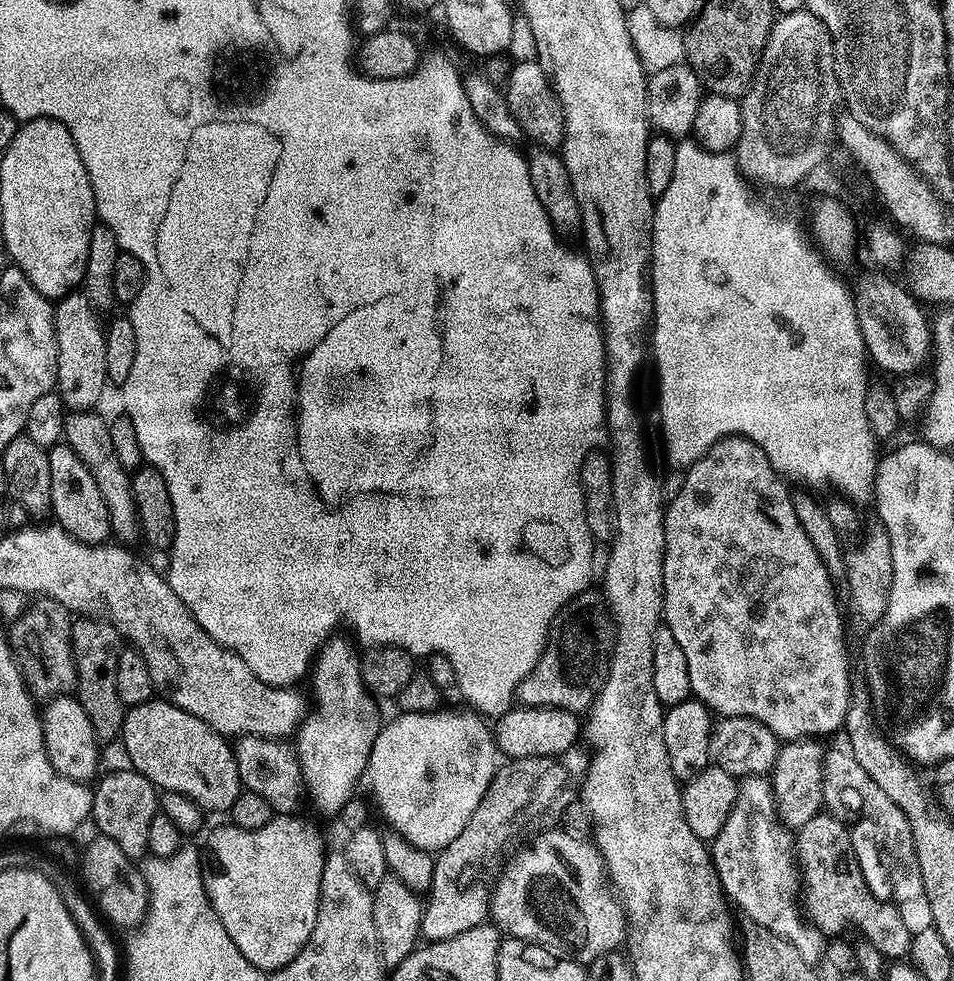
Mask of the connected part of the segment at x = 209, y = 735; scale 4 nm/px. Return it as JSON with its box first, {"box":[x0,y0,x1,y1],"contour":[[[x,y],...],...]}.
{"box":[119,698,242,813],"contour":[[[153,698],[128,708],[124,714],[124,728],[120,731],[119,739],[124,740],[124,752],[129,760],[127,763],[135,771],[143,774],[157,789],[186,794],[186,798],[193,800],[205,813],[227,813],[234,806],[234,798],[238,798],[242,790],[233,745],[209,724],[202,722],[202,718],[194,718],[194,714],[174,706],[166,699]]]}

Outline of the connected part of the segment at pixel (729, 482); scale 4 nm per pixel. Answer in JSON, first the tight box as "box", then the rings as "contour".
{"box":[662,436,854,741],"contour":[[[723,436],[716,441],[700,459],[693,464],[687,465],[685,471],[685,485],[679,491],[678,496],[667,505],[664,513],[664,565],[662,566],[662,578],[664,579],[664,614],[663,623],[670,630],[670,634],[674,634],[674,639],[678,641],[678,646],[682,646],[682,654],[686,654],[686,667],[690,670],[690,686],[692,687],[692,696],[697,700],[701,700],[709,710],[719,714],[721,717],[726,716],[745,716],[746,718],[754,718],[758,722],[762,722],[762,726],[766,726],[781,741],[802,740],[805,738],[821,738],[827,732],[840,732],[844,727],[844,719],[846,718],[846,710],[848,709],[848,700],[854,691],[852,680],[848,677],[848,648],[844,645],[844,620],[840,617],[840,608],[836,605],[836,592],[832,575],[826,570],[826,566],[822,562],[822,558],[818,556],[818,550],[814,548],[814,542],[810,542],[810,538],[806,538],[806,530],[802,530],[802,522],[798,522],[798,514],[794,514],[794,506],[790,499],[789,489],[784,489],[785,481],[782,479],[781,473],[770,462],[770,458],[766,458],[766,454],[752,440],[747,440],[745,436]]]}

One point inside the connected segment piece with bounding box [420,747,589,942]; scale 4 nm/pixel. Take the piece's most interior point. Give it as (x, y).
(538, 790)

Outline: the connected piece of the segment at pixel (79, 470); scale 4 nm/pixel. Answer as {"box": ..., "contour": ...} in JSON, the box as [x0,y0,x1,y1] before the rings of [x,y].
{"box":[47,442,112,544],"contour":[[[59,442],[47,449],[50,462],[50,502],[51,515],[56,515],[55,523],[83,544],[103,544],[112,536],[110,514],[106,502],[102,502],[102,493],[98,491],[98,482],[90,475],[90,470],[82,466],[82,458],[66,443]]]}

